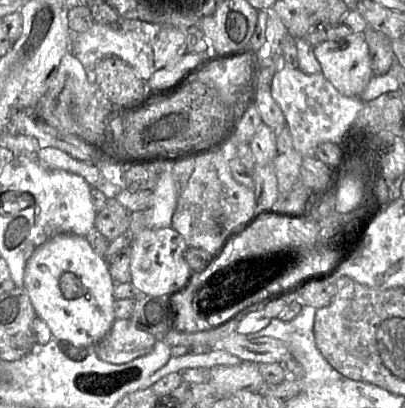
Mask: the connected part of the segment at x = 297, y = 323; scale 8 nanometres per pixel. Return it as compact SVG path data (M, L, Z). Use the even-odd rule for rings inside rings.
M304 306L301 312L291 321L283 321L280 319L272 319L267 327L264 329L247 335L252 337L272 337L283 341L288 346L290 355L295 362L300 366L302 371L302 377L300 378L300 391L301 383L306 385L322 385L328 381L338 380L346 378L338 373L322 356L318 348L316 347L314 338L314 318L316 313L315 308L311 306Z

